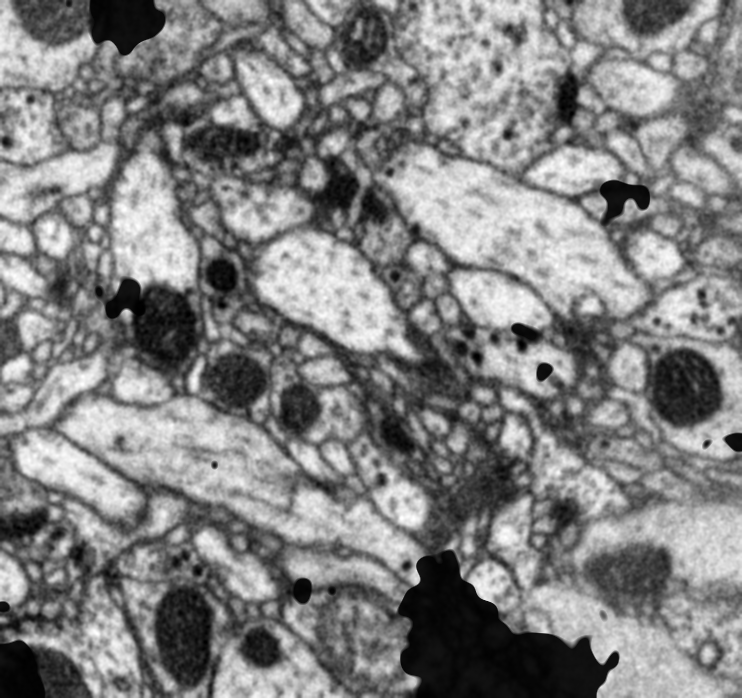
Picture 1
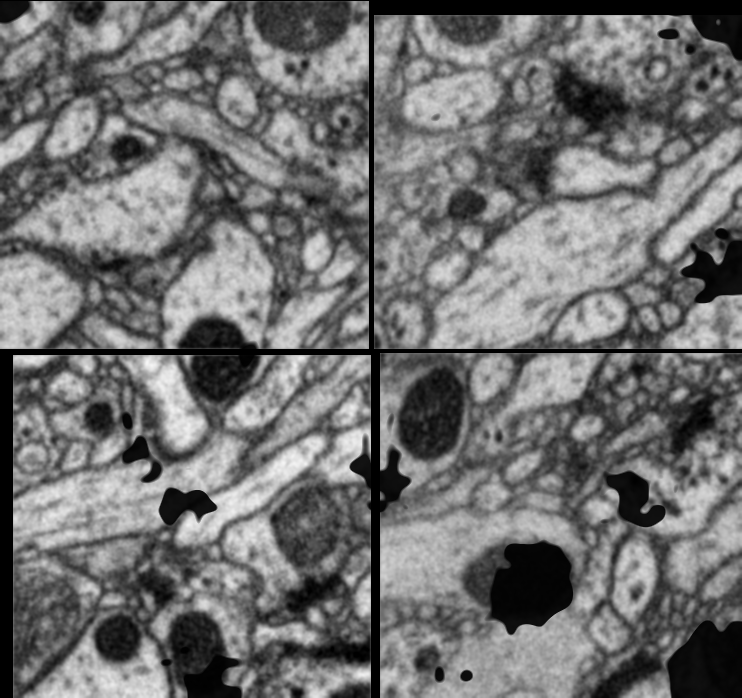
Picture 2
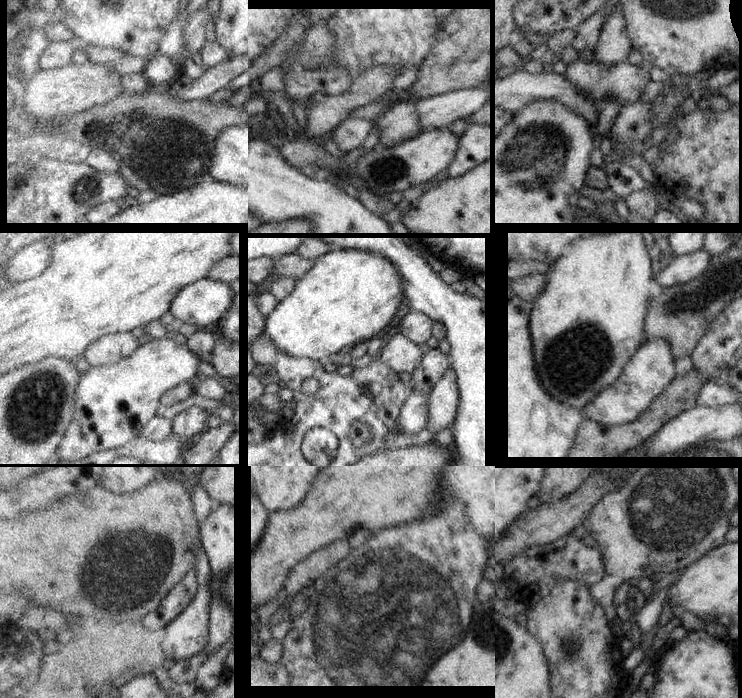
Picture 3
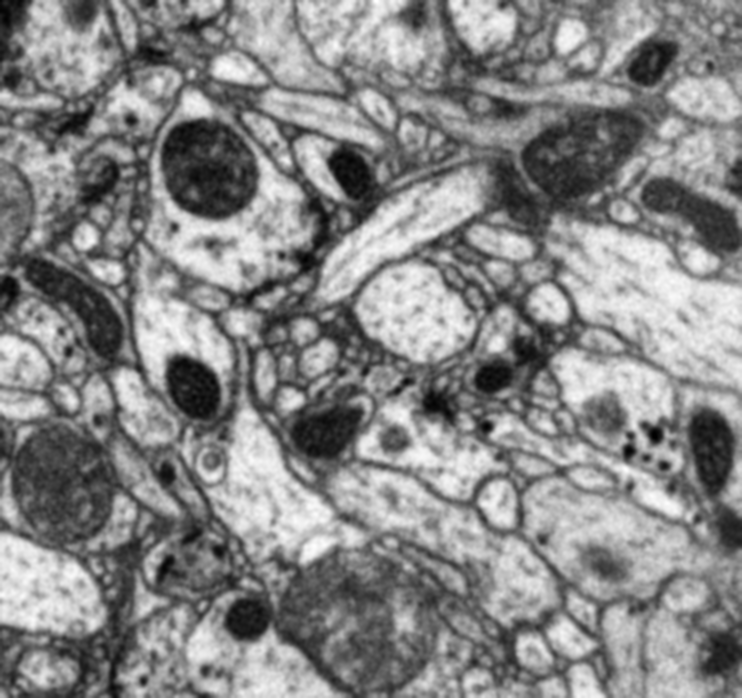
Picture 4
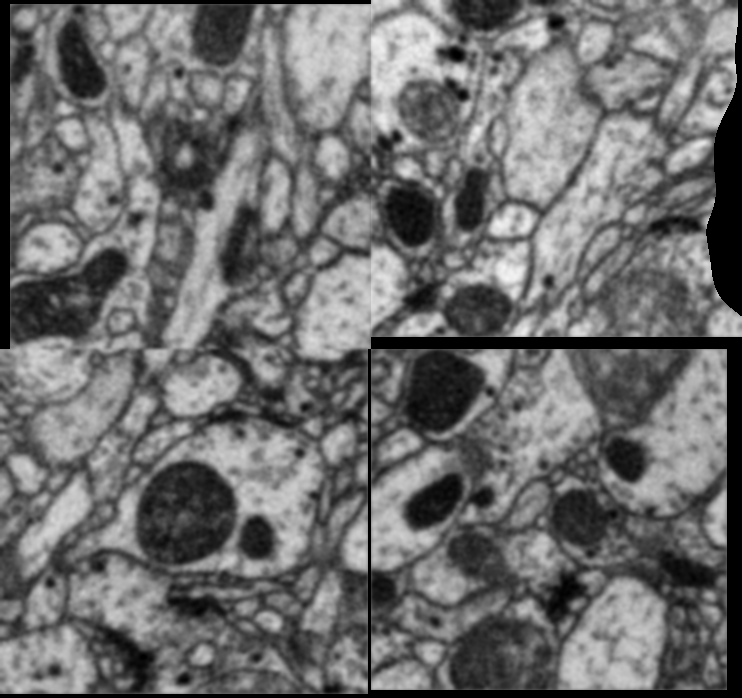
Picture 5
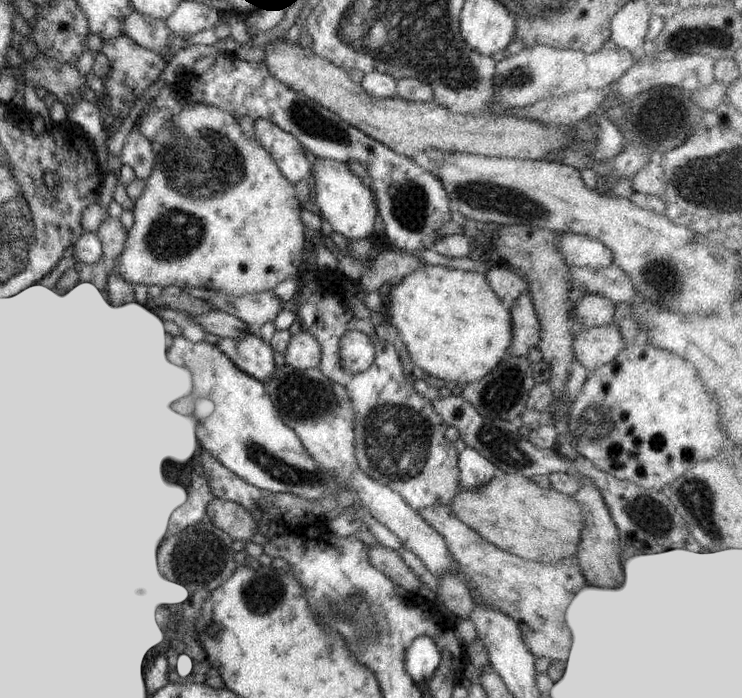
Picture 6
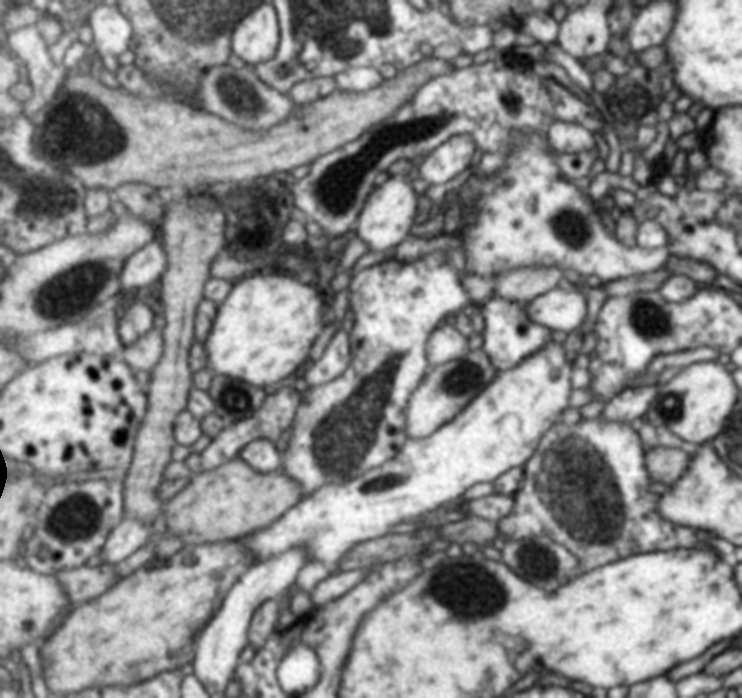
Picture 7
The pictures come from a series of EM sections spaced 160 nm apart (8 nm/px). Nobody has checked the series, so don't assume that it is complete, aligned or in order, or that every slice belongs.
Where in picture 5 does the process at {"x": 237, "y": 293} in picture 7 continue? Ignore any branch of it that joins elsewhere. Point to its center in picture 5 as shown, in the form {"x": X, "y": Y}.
{"x": 365, "y": 302}

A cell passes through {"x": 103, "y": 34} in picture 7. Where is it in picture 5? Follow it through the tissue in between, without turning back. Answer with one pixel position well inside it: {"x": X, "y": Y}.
{"x": 70, "y": 131}

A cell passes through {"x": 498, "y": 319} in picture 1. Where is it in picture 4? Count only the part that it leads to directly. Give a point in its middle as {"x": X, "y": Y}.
{"x": 545, "y": 304}

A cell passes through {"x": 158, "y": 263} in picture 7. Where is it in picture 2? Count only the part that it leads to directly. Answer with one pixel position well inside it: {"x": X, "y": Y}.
{"x": 716, "y": 202}

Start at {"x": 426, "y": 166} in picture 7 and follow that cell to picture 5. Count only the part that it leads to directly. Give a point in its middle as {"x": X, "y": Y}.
{"x": 159, "y": 439}

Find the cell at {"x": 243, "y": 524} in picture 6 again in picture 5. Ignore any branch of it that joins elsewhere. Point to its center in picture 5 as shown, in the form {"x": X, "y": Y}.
{"x": 533, "y": 501}

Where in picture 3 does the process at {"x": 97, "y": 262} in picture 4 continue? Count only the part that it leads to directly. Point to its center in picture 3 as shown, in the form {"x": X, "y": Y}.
{"x": 684, "y": 269}

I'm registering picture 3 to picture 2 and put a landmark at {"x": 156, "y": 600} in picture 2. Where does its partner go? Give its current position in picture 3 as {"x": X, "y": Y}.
{"x": 522, "y": 601}

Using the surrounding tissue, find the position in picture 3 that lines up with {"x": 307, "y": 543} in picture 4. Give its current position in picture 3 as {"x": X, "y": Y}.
{"x": 423, "y": 537}

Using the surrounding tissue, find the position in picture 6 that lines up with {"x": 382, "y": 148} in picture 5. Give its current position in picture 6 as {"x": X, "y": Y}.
{"x": 563, "y": 368}

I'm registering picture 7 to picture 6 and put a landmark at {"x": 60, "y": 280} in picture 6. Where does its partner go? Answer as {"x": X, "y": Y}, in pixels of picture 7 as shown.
{"x": 684, "y": 268}

